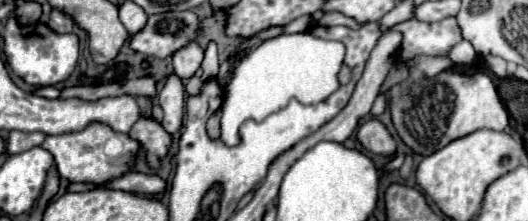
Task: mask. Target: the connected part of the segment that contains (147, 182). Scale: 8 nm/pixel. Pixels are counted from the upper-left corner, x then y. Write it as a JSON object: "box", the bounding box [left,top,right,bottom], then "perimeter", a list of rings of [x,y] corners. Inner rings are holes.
{"box":[71,174,166,196],"perimeter":[[[124,174],[116,180],[110,180],[102,186],[96,186],[94,184],[85,183],[71,183],[84,188],[84,190],[76,190],[76,192],[84,192],[95,188],[110,188],[110,190],[124,190],[124,192],[134,192],[134,194],[150,194],[150,196],[156,196],[156,194],[162,194],[166,190],[166,180],[162,180],[160,176],[156,174]]]}

